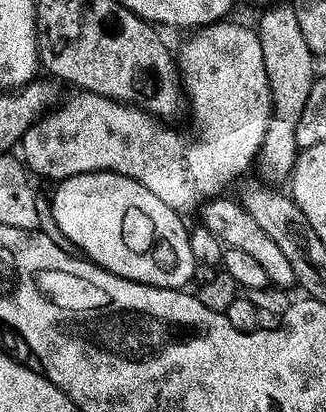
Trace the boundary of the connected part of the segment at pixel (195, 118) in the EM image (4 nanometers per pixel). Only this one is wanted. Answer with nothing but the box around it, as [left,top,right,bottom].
[20,21,272,212]

